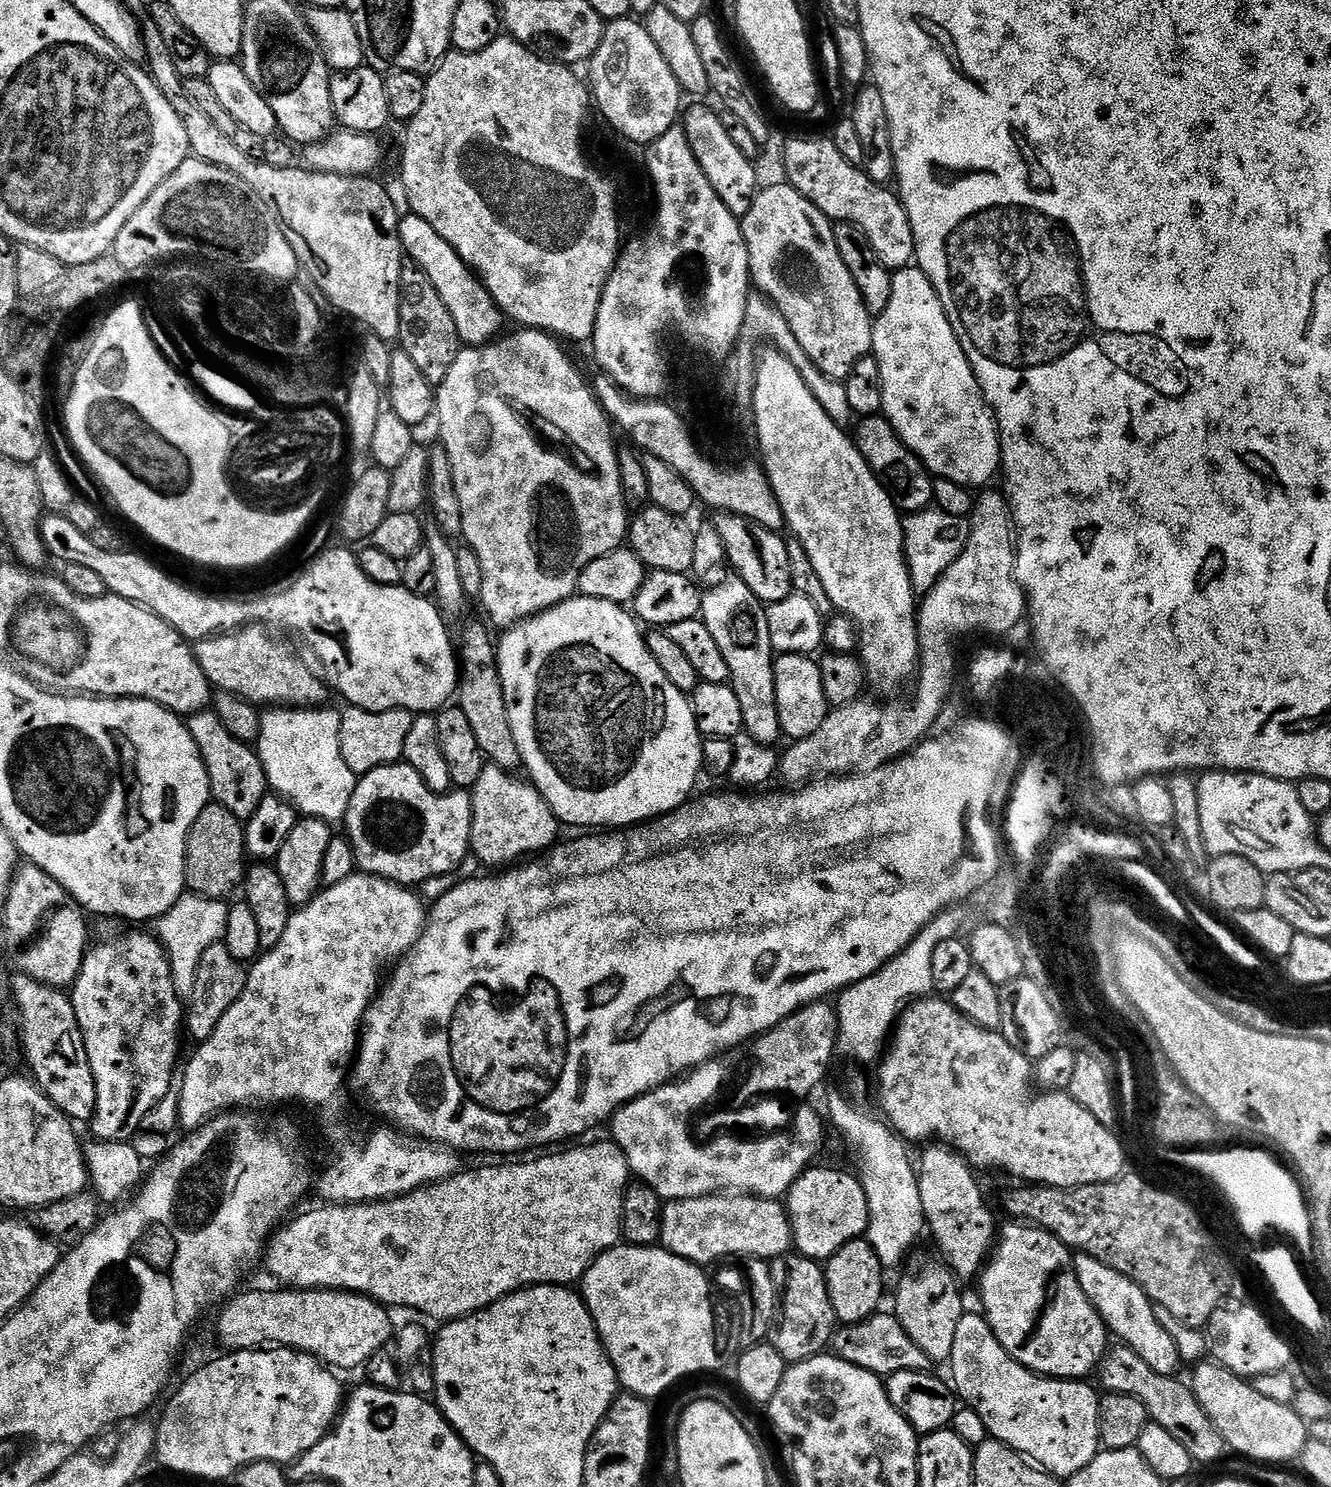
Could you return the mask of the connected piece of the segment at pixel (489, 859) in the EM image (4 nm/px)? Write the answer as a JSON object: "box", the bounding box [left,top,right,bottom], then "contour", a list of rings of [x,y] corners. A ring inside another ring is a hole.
{"box":[470,766,562,869],"contour":[[[485,766],[482,770],[482,778],[478,778],[476,785],[470,789],[470,795],[472,797],[472,846],[470,852],[473,857],[477,856],[488,867],[485,869],[507,869],[533,854],[540,854],[551,849],[557,843],[556,831],[561,831],[562,825],[552,812],[552,807],[542,798],[542,794],[535,784],[524,778],[519,780],[516,774],[509,769]]]}

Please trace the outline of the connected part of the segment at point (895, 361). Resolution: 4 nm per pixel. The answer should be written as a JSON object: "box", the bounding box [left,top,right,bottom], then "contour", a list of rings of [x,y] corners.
{"box":[871,266,1002,490],"contour":[[[909,266],[901,268],[900,271],[892,273],[892,290],[890,292],[890,306],[886,306],[886,310],[882,315],[875,317],[872,325],[872,351],[871,355],[876,357],[878,362],[878,370],[882,374],[882,402],[884,403],[882,412],[889,424],[900,436],[905,446],[912,453],[923,460],[925,468],[933,477],[941,480],[949,480],[955,484],[961,484],[969,490],[980,490],[988,484],[992,479],[997,479],[998,473],[1002,468],[1000,458],[1000,430],[996,426],[996,418],[992,415],[991,408],[984,401],[984,395],[980,389],[978,378],[974,374],[974,370],[970,366],[970,362],[966,358],[966,354],[962,350],[962,346],[958,342],[958,334],[954,334],[954,326],[950,326],[950,318],[946,314],[946,310],[942,306],[942,302],[938,298],[938,294],[934,290],[934,286],[930,282],[930,278],[926,278],[926,274],[919,266]]]}

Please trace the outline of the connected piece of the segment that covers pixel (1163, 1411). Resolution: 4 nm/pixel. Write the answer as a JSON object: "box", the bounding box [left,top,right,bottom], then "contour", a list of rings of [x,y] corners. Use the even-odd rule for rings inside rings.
{"box":[1099,1347,1226,1464],"contour":[[[1113,1347],[1102,1361],[1099,1376],[1109,1393],[1129,1394],[1140,1399],[1148,1410],[1151,1423],[1161,1424],[1166,1430],[1170,1430],[1170,1434],[1174,1434],[1174,1438],[1178,1438],[1182,1446],[1186,1446],[1193,1461],[1200,1463],[1201,1460],[1202,1463],[1208,1464],[1226,1452],[1226,1445],[1223,1437],[1220,1436],[1220,1431],[1200,1405],[1191,1387],[1185,1381],[1183,1384],[1180,1378],[1163,1376],[1150,1370],[1150,1366],[1146,1366],[1146,1362],[1142,1362],[1142,1358],[1138,1358],[1138,1354],[1134,1354],[1132,1348]]]}

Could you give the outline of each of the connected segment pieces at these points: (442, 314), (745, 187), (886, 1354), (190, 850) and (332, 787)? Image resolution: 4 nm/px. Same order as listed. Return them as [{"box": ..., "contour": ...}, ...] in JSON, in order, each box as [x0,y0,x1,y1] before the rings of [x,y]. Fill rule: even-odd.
[{"box":[399,259,462,386],"contour":[[[405,259],[400,278],[400,339],[399,347],[410,354],[410,362],[418,366],[422,378],[433,386],[439,386],[446,378],[450,366],[454,366],[454,358],[458,358],[462,347],[458,326],[454,326],[454,318],[450,310],[446,310],[446,302],[442,302],[442,294],[434,290],[434,282],[426,278],[426,274],[412,260]]]},{"box":[682,102,758,218],"contour":[[[696,102],[692,109],[685,111],[682,116],[682,127],[690,150],[706,174],[710,186],[718,194],[718,198],[738,218],[743,218],[750,210],[752,199],[756,197],[758,183],[756,184],[756,168],[753,161],[738,146],[734,146],[731,131],[724,125],[723,119],[715,116],[708,108],[703,108],[703,103]]]},{"box":[833,1312,932,1378],"contour":[[[879,1312],[860,1324],[841,1327],[833,1337],[833,1351],[844,1360],[868,1369],[881,1378],[906,1371],[927,1371],[932,1361],[910,1338],[897,1317],[888,1312]]]},{"box":[184,802,246,900],"contour":[[[209,802],[202,814],[198,814],[188,835],[184,859],[186,884],[195,895],[207,896],[209,900],[224,900],[235,888],[237,891],[243,885],[246,875],[245,827],[243,819],[217,802]]]},{"box":[258,706,358,821],"contour":[[[276,706],[265,711],[260,717],[258,753],[261,764],[265,768],[269,789],[275,795],[287,800],[297,813],[314,820],[343,821],[346,810],[350,806],[350,798],[356,789],[358,778],[350,770],[350,766],[346,766],[346,758],[342,758],[340,717],[339,711],[331,712],[328,706],[310,708]]]}]

